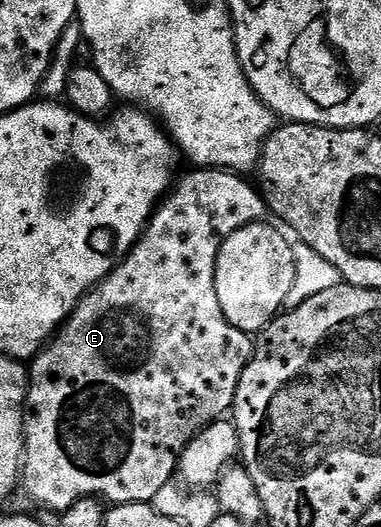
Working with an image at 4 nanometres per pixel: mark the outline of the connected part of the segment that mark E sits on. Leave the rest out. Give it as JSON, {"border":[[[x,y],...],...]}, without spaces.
{"border":[[[219,167],[189,169],[185,176],[176,180],[175,186],[157,205],[153,216],[145,224],[144,231],[129,254],[114,267],[113,271],[97,286],[92,287],[79,301],[76,309],[57,329],[56,335],[41,348],[31,361],[27,371],[25,389],[25,450],[21,474],[19,476],[19,495],[31,506],[41,511],[67,510],[80,499],[100,499],[109,505],[118,503],[152,503],[153,499],[175,475],[177,461],[183,449],[204,427],[218,422],[221,415],[232,408],[235,401],[235,389],[239,387],[239,377],[253,356],[254,340],[250,332],[241,331],[223,313],[213,280],[213,270],[219,257],[219,249],[231,233],[243,229],[248,223],[260,223],[266,218],[265,197],[256,186],[248,183],[248,178],[238,172],[227,171]]]}

